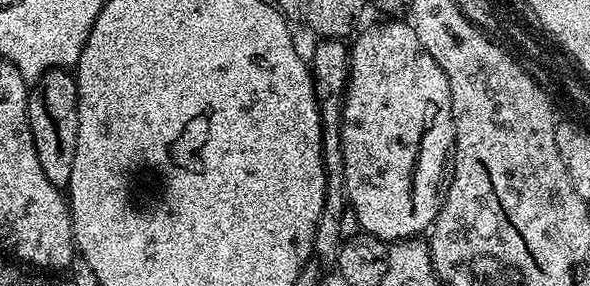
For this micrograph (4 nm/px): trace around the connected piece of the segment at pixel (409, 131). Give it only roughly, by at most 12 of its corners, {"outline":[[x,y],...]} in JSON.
{"outline":[[407,21],[361,29],[340,121],[365,234],[423,235],[456,149]]}

